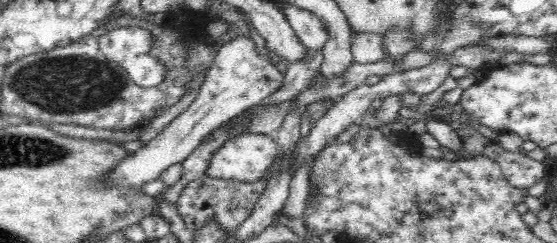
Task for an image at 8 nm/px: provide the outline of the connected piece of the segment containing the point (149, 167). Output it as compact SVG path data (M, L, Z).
M237 37L225 43L213 59L206 81L193 104L166 125L155 138L120 162L112 172L111 184L140 187L159 178L171 165L182 163L190 157L213 129L238 117L239 113L257 107L263 99L277 93L283 81L283 73L257 53L255 41L250 37Z

